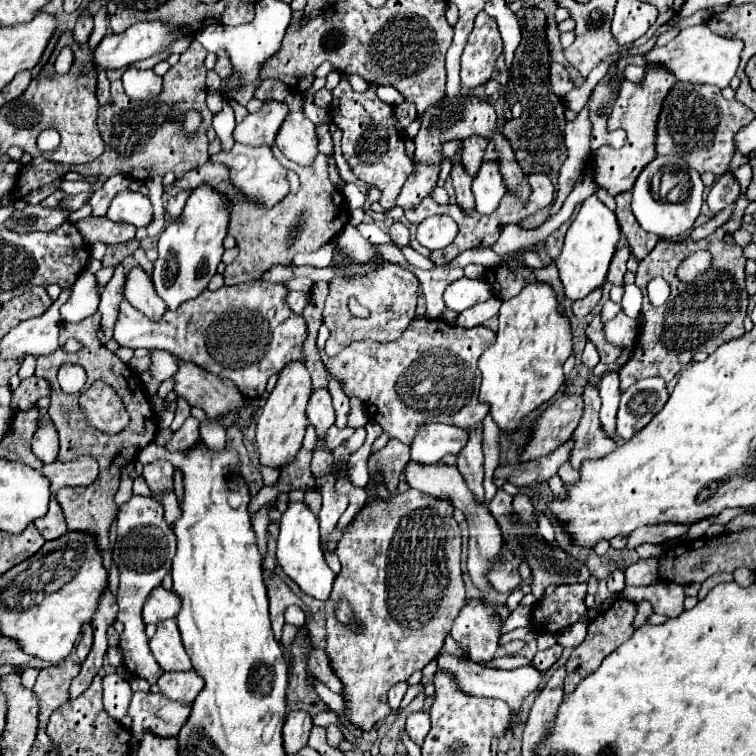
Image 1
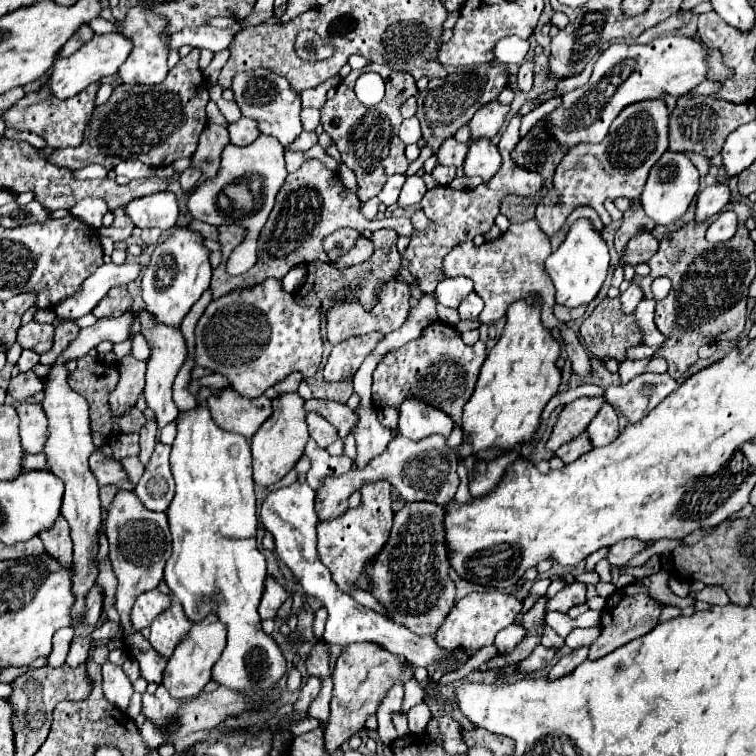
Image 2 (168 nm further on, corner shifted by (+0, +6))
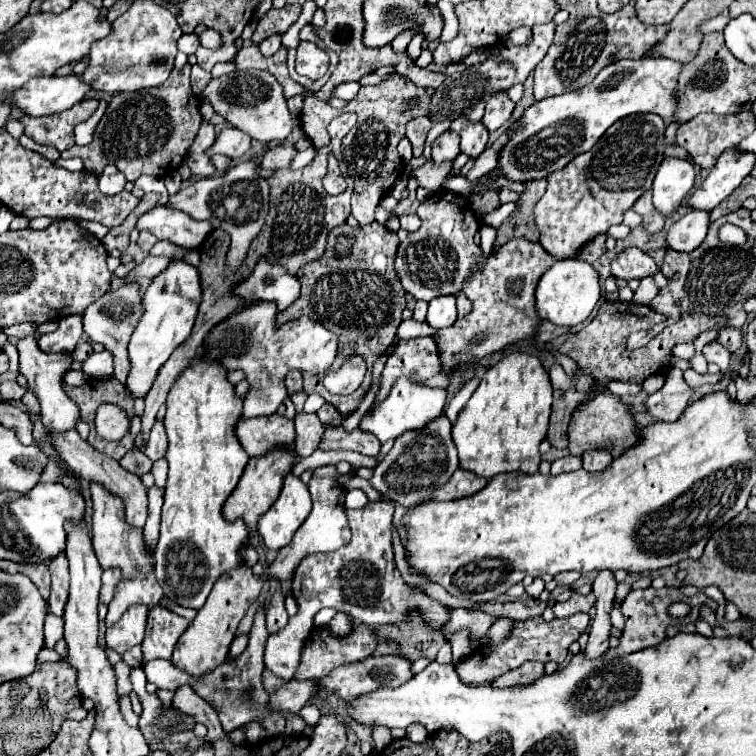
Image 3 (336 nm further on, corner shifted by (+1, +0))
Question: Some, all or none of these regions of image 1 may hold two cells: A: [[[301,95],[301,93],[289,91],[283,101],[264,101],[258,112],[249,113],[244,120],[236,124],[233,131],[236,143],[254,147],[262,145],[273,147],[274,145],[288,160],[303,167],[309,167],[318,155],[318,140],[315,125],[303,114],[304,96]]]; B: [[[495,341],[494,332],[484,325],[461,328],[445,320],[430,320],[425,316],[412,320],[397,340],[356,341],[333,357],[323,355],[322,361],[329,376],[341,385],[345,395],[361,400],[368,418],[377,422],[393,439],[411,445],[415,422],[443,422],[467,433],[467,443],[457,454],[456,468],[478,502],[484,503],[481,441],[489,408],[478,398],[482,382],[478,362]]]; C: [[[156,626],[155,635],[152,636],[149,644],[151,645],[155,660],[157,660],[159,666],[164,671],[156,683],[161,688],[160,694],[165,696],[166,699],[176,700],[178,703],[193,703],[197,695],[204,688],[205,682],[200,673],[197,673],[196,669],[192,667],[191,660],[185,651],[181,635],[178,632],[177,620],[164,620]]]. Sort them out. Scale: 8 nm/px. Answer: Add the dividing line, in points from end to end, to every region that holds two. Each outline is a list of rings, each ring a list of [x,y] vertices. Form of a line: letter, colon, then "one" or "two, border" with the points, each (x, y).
A: two, border (281, 102), (287, 106), (288, 112), (276, 132), (274, 144)
B: one
C: two, border (191, 667), (186, 670), (164, 671)

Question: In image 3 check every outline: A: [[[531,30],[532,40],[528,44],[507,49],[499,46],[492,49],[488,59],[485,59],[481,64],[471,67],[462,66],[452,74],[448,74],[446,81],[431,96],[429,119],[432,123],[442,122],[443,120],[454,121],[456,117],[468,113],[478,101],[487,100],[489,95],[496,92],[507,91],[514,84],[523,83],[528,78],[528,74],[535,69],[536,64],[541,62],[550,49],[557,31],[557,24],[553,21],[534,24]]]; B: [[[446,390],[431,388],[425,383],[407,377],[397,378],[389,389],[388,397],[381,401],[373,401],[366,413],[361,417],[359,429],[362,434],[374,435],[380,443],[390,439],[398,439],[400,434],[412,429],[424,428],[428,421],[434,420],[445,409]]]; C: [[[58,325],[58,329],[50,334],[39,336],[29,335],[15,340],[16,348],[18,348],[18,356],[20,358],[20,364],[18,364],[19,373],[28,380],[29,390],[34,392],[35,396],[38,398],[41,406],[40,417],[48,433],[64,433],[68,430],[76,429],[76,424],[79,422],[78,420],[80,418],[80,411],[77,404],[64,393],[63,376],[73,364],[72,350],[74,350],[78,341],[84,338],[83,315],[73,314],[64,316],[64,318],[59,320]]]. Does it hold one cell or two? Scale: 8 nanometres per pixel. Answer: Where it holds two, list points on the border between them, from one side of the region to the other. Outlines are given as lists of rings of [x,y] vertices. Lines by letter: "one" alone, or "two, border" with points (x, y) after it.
A: one
B: one
C: two, border (38, 336), (37, 344), (41, 350), (57, 353), (67, 350), (71, 353)

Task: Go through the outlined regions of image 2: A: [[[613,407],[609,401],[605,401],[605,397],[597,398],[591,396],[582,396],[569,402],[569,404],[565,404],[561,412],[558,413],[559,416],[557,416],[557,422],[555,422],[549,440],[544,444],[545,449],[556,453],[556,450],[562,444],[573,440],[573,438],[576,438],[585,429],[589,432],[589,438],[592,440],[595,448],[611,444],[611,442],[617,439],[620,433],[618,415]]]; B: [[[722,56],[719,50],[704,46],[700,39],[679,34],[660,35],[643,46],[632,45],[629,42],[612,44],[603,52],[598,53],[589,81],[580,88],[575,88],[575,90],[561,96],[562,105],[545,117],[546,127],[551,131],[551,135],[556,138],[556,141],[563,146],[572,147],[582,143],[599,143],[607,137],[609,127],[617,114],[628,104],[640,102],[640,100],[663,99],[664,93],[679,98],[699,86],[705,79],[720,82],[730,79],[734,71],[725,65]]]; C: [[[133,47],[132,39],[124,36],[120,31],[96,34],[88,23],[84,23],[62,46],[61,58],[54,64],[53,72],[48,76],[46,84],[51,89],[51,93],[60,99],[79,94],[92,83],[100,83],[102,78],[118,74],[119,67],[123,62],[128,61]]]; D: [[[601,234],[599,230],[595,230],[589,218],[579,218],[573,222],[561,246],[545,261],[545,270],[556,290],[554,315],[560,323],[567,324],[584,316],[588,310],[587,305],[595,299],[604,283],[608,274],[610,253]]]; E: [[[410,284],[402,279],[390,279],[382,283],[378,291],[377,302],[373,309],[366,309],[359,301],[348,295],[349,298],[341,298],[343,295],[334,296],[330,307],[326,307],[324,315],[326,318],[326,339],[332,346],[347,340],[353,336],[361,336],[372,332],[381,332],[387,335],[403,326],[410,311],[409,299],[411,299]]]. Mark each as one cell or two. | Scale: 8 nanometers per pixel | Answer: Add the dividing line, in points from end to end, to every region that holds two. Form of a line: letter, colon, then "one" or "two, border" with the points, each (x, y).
A: two, border (605, 401), (595, 415), (586, 428)
B: two, border (709, 48), (706, 56), (706, 63), (708, 65), (706, 70), (707, 78)
C: two, border (94, 33), (75, 51), (68, 56), (61, 57)
D: two, border (556, 305), (564, 304), (568, 307), (586, 305)
E: one

